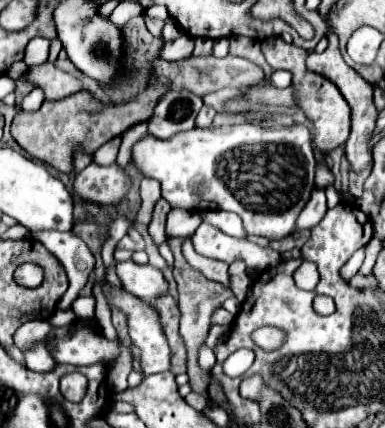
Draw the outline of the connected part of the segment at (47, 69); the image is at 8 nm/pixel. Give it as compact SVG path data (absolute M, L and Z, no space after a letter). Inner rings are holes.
M58 59L56 63L42 63L38 67L32 67L24 79L32 83L34 87L40 87L46 93L46 99L64 99L78 91L90 91L94 93L102 103L110 103L110 95L92 79L84 77L80 69L72 65L68 59Z

